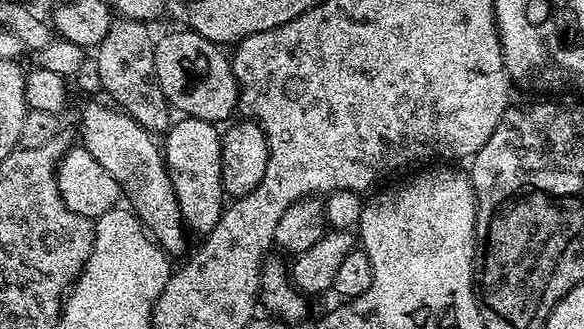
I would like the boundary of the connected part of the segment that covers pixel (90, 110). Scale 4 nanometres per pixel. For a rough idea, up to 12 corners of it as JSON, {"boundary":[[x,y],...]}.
{"boundary":[[86,102],[81,147],[116,178],[163,252],[187,229],[155,137]]}

